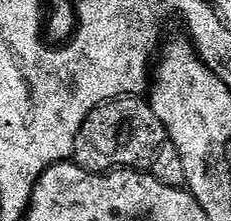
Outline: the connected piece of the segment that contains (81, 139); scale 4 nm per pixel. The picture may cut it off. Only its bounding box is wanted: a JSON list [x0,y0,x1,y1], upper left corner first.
[73,97,168,175]

